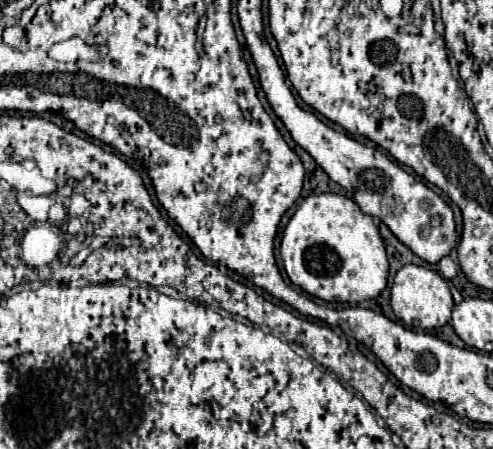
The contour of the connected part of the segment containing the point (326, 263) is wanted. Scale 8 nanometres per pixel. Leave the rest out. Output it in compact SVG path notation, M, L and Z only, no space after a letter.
M342 194L308 196L300 204L296 214L290 218L288 226L284 228L280 258L282 258L282 264L292 284L300 286L310 296L322 298L326 302L356 304L356 302L372 300L388 284L388 258L384 250L384 240L372 216L364 214L352 198L346 198Z

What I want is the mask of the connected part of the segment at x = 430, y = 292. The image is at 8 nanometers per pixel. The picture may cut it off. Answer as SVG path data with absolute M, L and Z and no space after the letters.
M408 264L396 272L390 304L398 320L402 320L410 328L420 326L424 330L434 330L444 326L450 320L454 308L454 300L446 280L436 270L414 266L414 264Z

